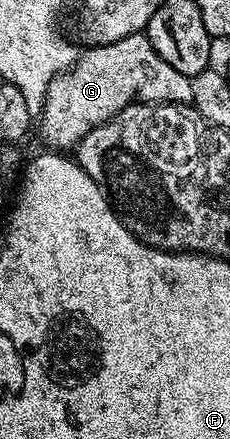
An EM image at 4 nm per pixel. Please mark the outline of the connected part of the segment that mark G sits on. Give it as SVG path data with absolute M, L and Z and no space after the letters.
M145 32L133 33L116 43L96 45L87 50L87 53L79 55L78 62L74 66L71 64L65 71L55 73L46 88L46 100L42 102L40 116L42 116L42 137L50 144L47 146L51 150L73 150L78 142L84 139L84 135L88 135L88 131L100 127L109 117L114 117L124 107L135 103L190 105L192 99L190 78L180 75L180 71L176 71L176 67L164 63L164 59L160 59L160 55L156 55Z

